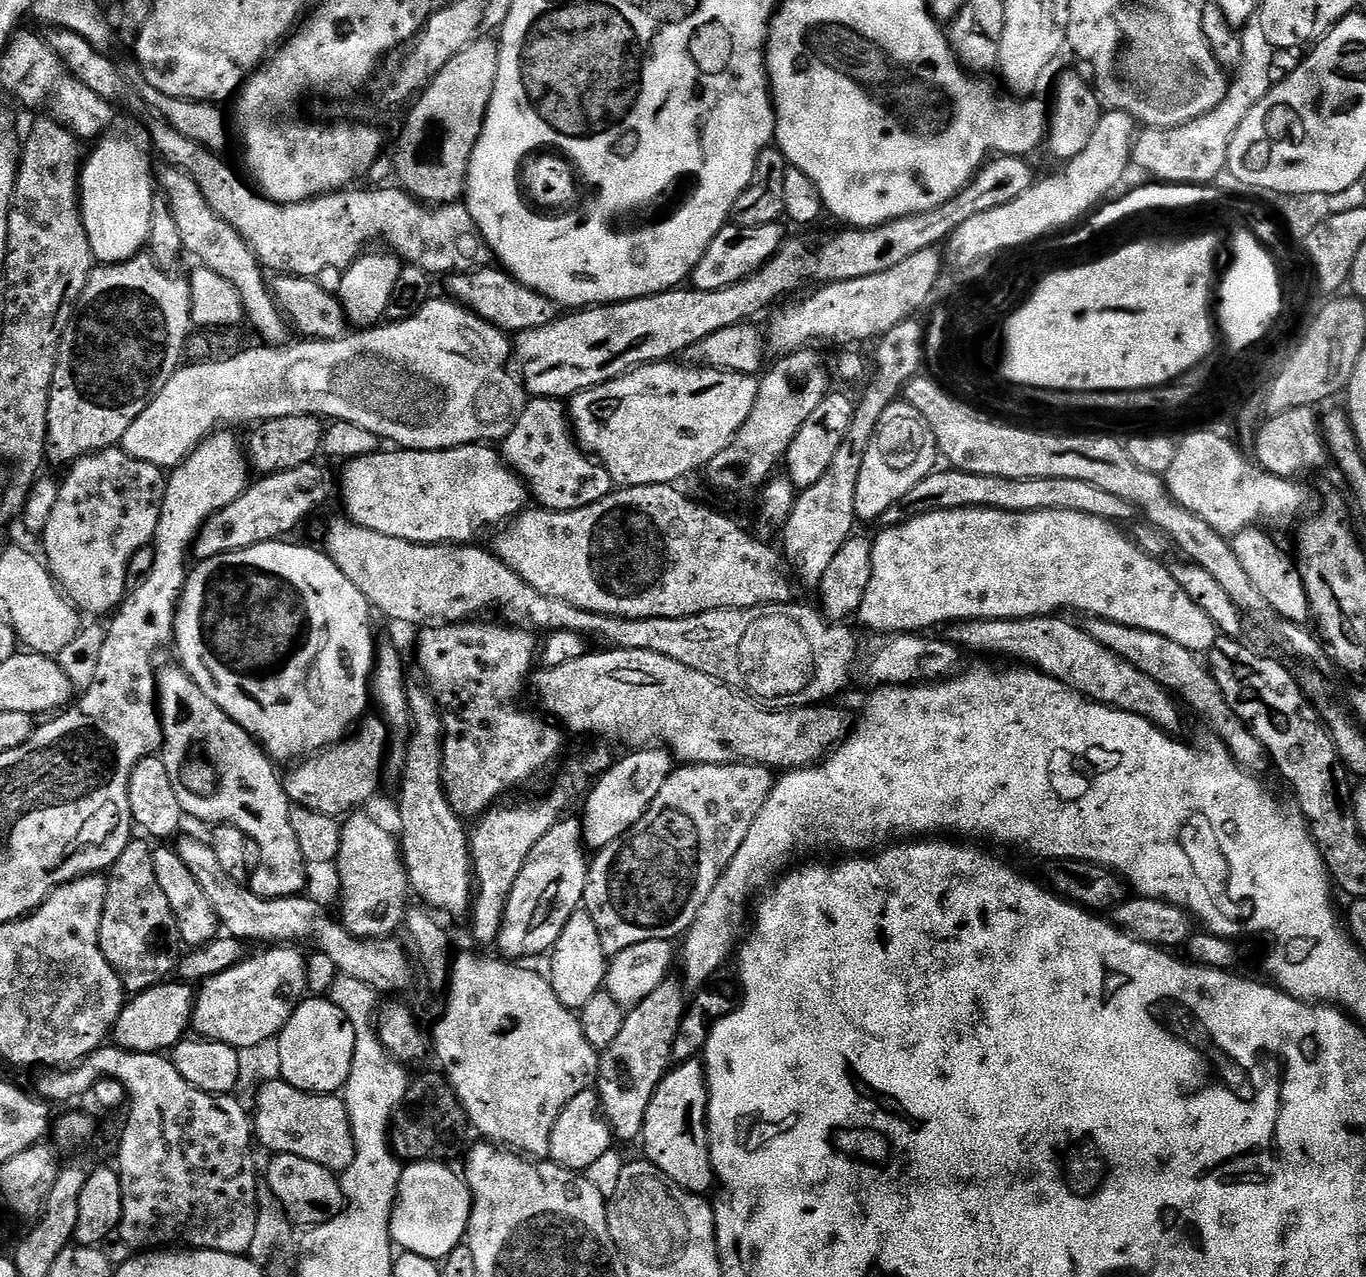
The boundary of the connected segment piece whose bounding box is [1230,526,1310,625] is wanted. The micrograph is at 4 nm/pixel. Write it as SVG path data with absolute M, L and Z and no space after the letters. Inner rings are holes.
M1253 526L1231 537L1230 545L1234 558L1238 558L1239 565L1246 572L1246 578L1250 578L1250 582L1258 588L1262 598L1266 598L1266 602L1279 616L1295 624L1307 625L1310 620L1307 592L1297 572L1297 567L1289 554L1287 556L1267 536L1269 535L1262 528Z

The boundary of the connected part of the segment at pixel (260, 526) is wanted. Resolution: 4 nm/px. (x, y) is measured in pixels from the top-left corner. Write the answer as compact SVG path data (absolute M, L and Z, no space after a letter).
M313 462L296 469L261 475L230 506L218 510L200 531L194 545L197 561L219 560L247 553L248 549L271 540L279 541L292 532L307 516L312 516L328 500L328 476Z

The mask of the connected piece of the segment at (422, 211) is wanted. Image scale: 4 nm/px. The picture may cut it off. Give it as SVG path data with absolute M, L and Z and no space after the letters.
M152 118L149 124L146 124L146 131L148 133L148 139L154 145L155 151L156 148L169 160L171 167L173 169L184 172L188 176L192 177L192 181L204 191L204 196L208 200L208 205L215 210L216 213L230 225L233 230L243 238L243 240L248 243L248 248L251 252L254 253L256 259L260 261L261 265L269 273L279 274L281 276L306 276L309 278L320 278L323 277L323 272L336 272L339 273L341 270L345 270L360 256L364 255L366 249L369 247L367 244L372 244L375 240L385 240L389 244L391 251L395 253L396 256L400 258L405 265L412 265L414 267L420 268L423 272L427 273L429 277L436 278L436 276L444 276L443 278L451 278L457 274L471 274L481 268L487 268L490 264L490 253L488 250L487 242L482 239L480 236L480 231L478 226L468 213L467 207L463 203L457 202L454 204L442 204L439 206L429 206L426 204L420 203L420 201L415 200L413 196L409 196L403 188L399 186L393 186L393 188L388 188L389 186L376 186L372 189L373 192L352 192L356 190L345 190L343 192L334 192L331 194L322 194L317 198L304 201L303 204L292 204L292 205L278 205L274 204L269 200L264 199L261 195L258 195L251 187L243 188L242 185L236 184L232 188L232 192L228 189L228 168L224 164L220 164L220 156L217 155L215 151L208 151L207 148L204 148L202 145L196 143L196 141L191 141L186 137L183 137L182 134L171 128L170 124L165 122L160 118Z

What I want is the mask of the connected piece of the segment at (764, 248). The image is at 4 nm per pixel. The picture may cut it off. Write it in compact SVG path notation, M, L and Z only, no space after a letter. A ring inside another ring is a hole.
M777 222L766 226L739 228L736 224L729 223L717 234L714 242L710 242L706 254L702 254L690 277L691 287L698 292L713 292L729 288L748 276L753 276L784 245L786 233L782 225L784 224Z

